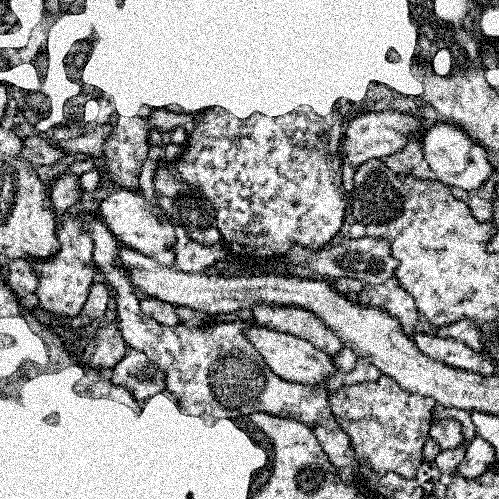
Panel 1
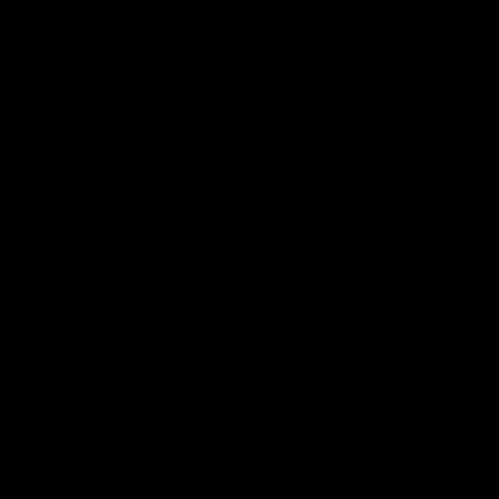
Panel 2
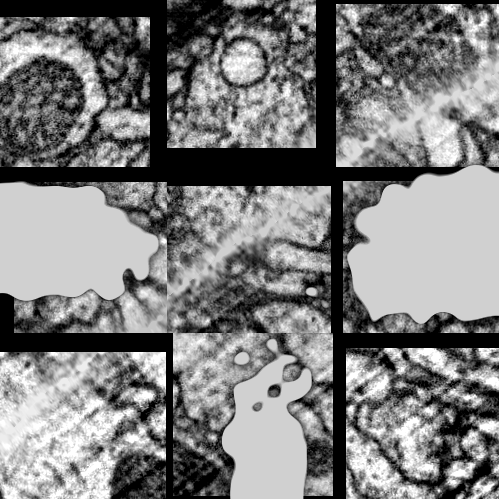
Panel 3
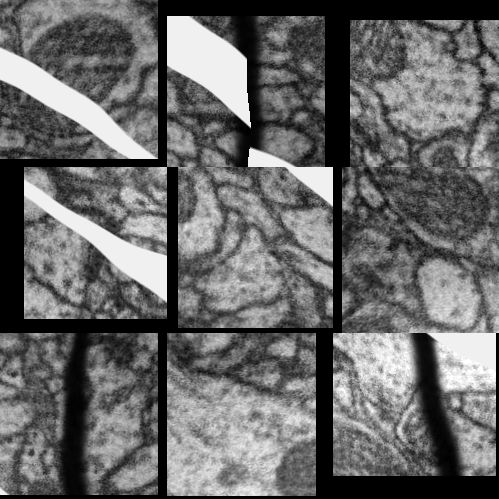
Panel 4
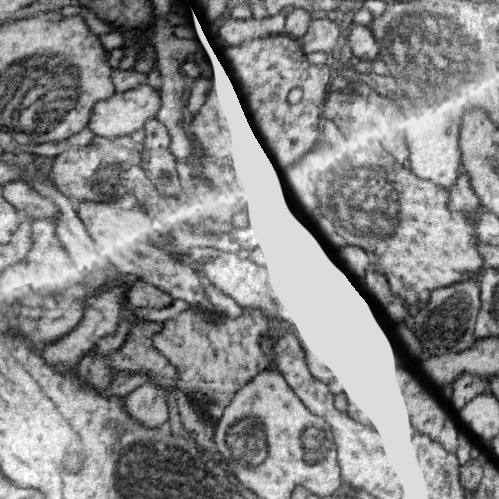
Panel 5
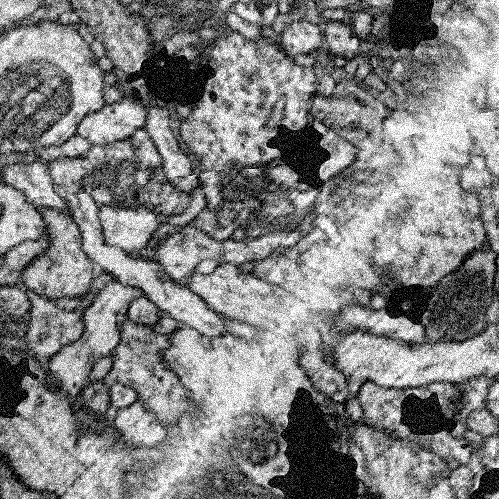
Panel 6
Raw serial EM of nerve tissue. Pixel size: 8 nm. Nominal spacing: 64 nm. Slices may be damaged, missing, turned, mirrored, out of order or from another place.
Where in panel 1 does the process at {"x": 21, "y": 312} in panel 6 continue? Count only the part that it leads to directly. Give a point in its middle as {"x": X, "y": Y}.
{"x": 21, "y": 278}

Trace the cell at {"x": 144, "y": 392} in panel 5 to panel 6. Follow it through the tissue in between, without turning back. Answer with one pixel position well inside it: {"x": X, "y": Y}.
{"x": 139, "y": 429}

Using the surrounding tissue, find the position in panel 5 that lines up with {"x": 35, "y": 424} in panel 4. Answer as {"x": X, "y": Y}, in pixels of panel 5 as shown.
{"x": 162, "y": 113}

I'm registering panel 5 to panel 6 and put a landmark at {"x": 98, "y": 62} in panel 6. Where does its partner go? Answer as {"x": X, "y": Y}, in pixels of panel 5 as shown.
{"x": 106, "y": 53}

